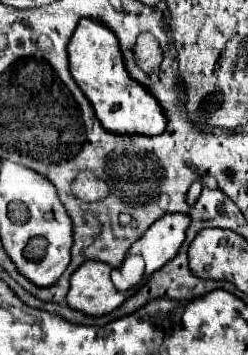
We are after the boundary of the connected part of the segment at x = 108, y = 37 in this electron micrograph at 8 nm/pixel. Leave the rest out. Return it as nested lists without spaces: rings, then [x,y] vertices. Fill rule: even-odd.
[[[84,19],[78,23],[70,43],[68,43],[68,57],[70,57],[70,73],[86,99],[92,103],[94,113],[106,131],[114,135],[160,135],[166,129],[166,115],[148,89],[134,81],[126,67],[120,53],[120,45],[116,35],[98,21]],[[114,105],[120,105],[118,111],[112,111]]]

